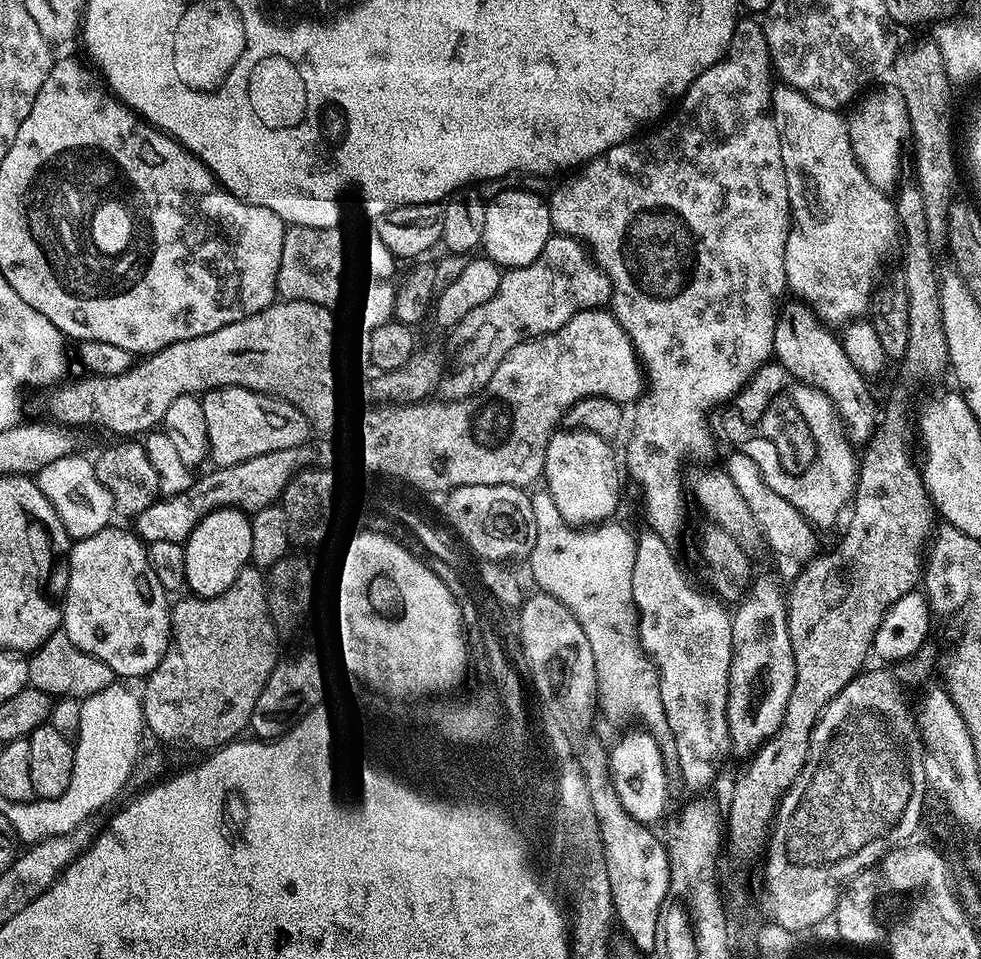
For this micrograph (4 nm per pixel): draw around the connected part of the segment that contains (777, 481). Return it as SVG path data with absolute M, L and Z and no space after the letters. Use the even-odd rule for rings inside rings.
M769 362L753 374L744 389L732 397L720 414L720 428L732 443L731 447L751 458L754 466L762 470L766 486L770 486L774 494L782 494L782 498L786 498L786 502L790 502L790 506L798 509L817 529L830 527L839 518L840 511L843 508L845 511L856 491L858 456L852 453L853 445L844 435L840 418L824 392L794 378L794 374L781 364Z

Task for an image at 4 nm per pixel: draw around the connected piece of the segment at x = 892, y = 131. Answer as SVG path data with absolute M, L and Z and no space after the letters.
M879 83L863 93L853 103L851 110L851 114L846 118L847 133L850 134L855 160L873 186L885 192L893 191L899 185L902 152L911 137L909 111L902 92L894 83Z

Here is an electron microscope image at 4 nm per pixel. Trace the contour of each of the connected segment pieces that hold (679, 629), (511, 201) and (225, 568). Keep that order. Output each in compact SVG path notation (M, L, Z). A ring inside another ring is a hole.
M651 530L639 533L636 541L632 589L636 611L640 613L640 644L660 671L662 710L666 714L670 734L674 734L678 776L692 788L704 788L715 778L720 763L732 752L732 739L726 718L732 665L732 618L729 609L719 599L711 595L703 596L688 581L675 554L668 548L671 548L669 541L663 540L657 532Z
M531 190L500 192L489 199L486 204L486 226L482 230L482 252L489 260L500 265L501 269L521 268L546 246L546 242L554 235L552 215L548 209L548 200L543 195Z
M216 508L202 517L182 544L184 584L191 595L217 596L230 587L249 561L251 528L249 517L236 508Z

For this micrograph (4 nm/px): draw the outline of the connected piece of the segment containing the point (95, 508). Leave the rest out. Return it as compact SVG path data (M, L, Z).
M82 455L56 458L51 464L42 466L34 476L36 485L46 496L46 502L54 506L59 527L64 527L65 534L72 536L73 541L90 538L90 534L98 534L98 530L113 523L112 516L114 517L112 499L106 486L98 482L93 461Z

